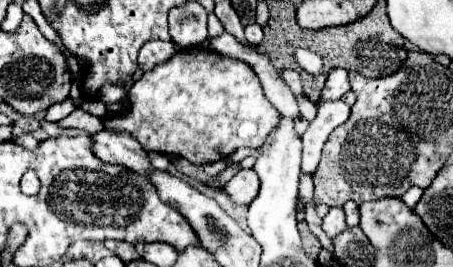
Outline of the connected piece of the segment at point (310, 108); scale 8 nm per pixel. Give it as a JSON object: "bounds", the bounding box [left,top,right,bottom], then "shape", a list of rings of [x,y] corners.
{"bounds":[297,98,315,122],"shape":[[[297,98],[297,102],[299,102],[301,118],[313,122],[313,118],[315,118],[315,104],[313,104],[309,98]]]}

